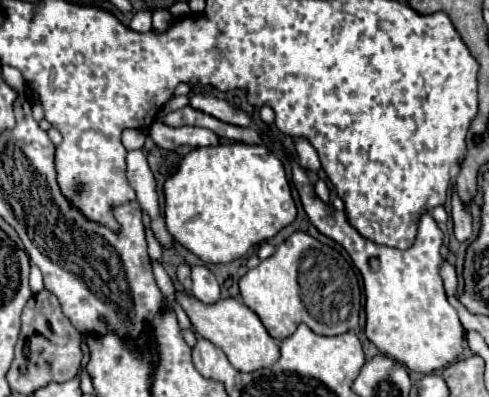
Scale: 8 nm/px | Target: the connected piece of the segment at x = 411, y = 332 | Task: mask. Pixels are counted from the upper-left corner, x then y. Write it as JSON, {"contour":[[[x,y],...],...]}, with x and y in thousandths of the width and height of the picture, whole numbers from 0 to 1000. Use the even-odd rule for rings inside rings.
{"contour":[[[591,398],[591,413],[599,428],[597,461],[616,494],[620,529],[628,534],[636,564],[669,599],[693,610],[742,695],[751,746],[746,846],[775,877],[775,887],[812,907],[845,937],[881,942],[890,932],[906,932],[914,917],[935,907],[947,882],[947,821],[935,801],[935,781],[914,761],[906,730],[906,705],[898,695],[898,665],[906,660],[898,640],[906,615],[906,584],[898,579],[881,539],[873,534],[861,544],[857,594],[832,630],[791,625],[755,610],[714,569],[701,539],[648,499],[640,463],[632,458],[624,428],[607,413],[603,398]],[[759,650],[775,655],[775,680],[755,675]]]}

